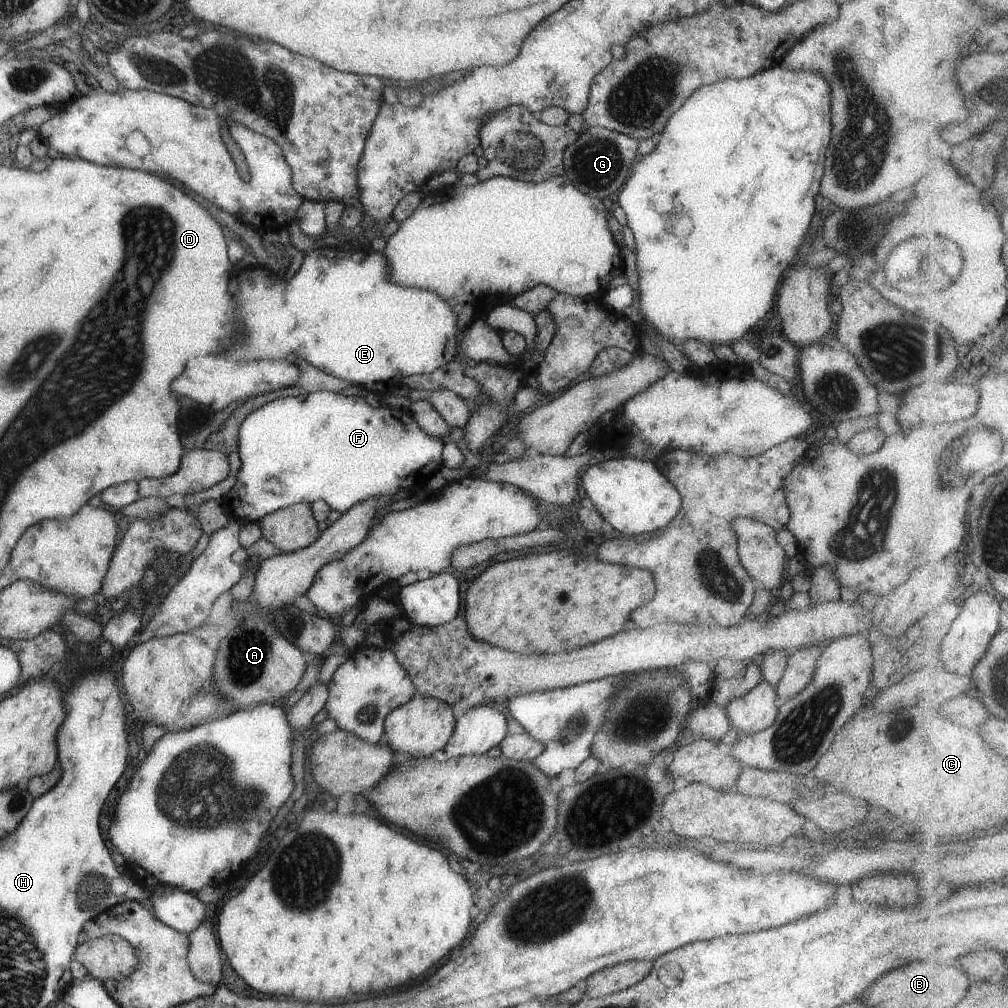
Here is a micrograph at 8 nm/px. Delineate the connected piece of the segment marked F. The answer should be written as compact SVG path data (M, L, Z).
M315 391L312 393L302 393L297 398L279 398L273 400L265 406L261 406L259 410L251 412L239 426L239 446L237 452L240 458L239 470L235 475L235 482L230 488L227 499L224 500L224 513L233 520L238 520L241 523L258 521L270 512L285 508L293 503L301 502L302 500L308 503L312 501L323 501L330 510L344 513L353 504L361 502L366 498L377 495L407 495L415 493L426 488L429 476L437 472L442 466L441 449L444 441L429 436L423 432L419 425L412 417L410 410L401 409L399 407L388 407L384 404L378 404L376 408L371 408L369 404L365 404L361 398L357 396L341 396L337 392Z

